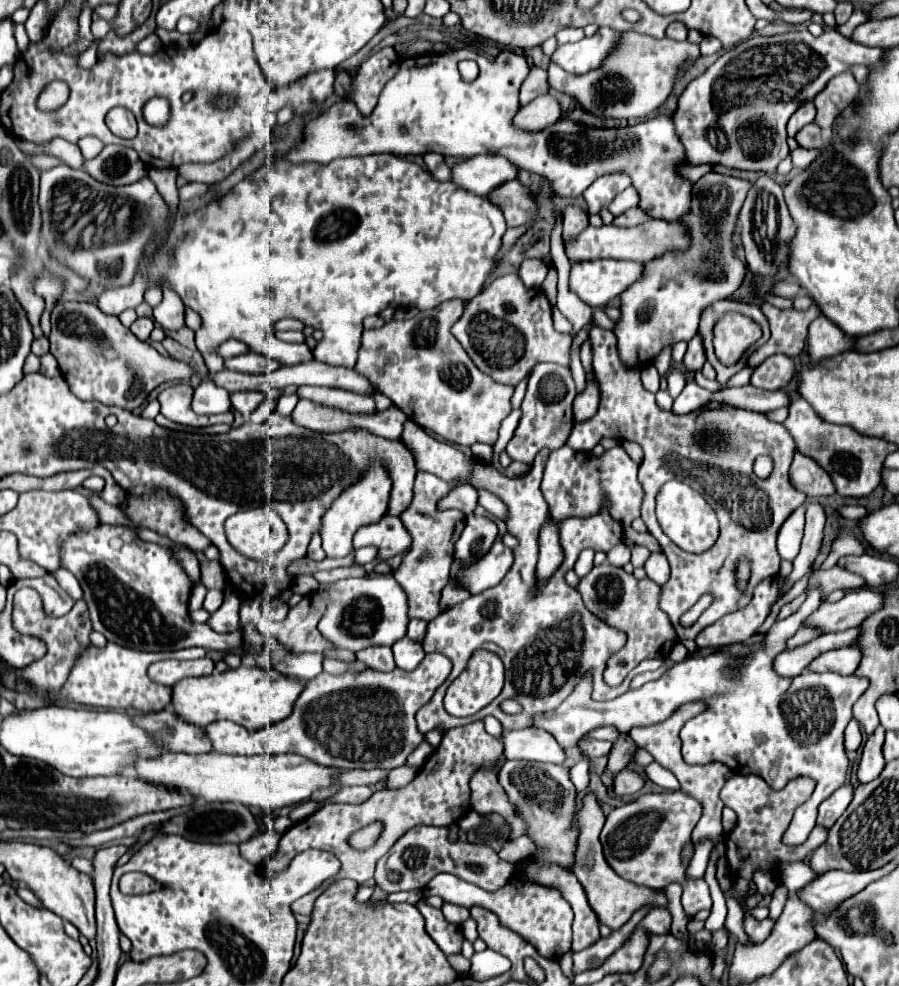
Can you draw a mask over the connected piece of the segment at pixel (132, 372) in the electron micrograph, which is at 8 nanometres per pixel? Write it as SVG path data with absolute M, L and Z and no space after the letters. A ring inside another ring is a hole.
M67 301L57 303L51 311L51 355L57 359L61 375L69 383L71 391L83 399L83 401L99 401L103 405L117 405L121 409L135 411L139 409L147 395L165 381L173 379L185 379L193 375L193 369L181 361L175 361L171 357L159 355L149 343L139 341L127 327L121 325L121 321L115 315L103 313L93 303L79 303L79 301Z

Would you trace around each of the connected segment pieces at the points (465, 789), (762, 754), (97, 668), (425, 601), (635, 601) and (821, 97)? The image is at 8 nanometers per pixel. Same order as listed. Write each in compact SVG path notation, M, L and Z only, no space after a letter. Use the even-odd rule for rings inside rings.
M473 721L469 725L455 727L453 731L445 733L445 737L439 743L439 749L435 749L429 755L429 759L425 761L425 765L419 769L419 773L409 785L395 791L389 791L389 789L375 791L365 803L359 803L357 807L325 805L323 809L319 809L305 821L291 825L281 837L277 855L273 855L273 859L267 859L267 867L271 871L283 871L297 853L307 851L307 849L325 849L325 851L331 851L341 861L341 871L332 878L355 879L357 883L367 883L369 879L373 879L377 859L381 859L405 831L409 831L415 825L447 827L451 823L457 823L471 809L469 779L473 771L481 765L493 763L501 753L503 753L501 741L491 737L485 731L483 721ZM377 819L385 823L385 829L379 841L367 851L351 849L347 845L347 837Z
M811 591L807 601L801 605L801 609L783 621L775 621L773 627L763 637L761 647L747 657L733 657L729 653L711 653L711 655L693 657L693 659L687 659L683 663L673 665L657 681L645 683L641 689L631 689L613 701L601 703L601 701L591 699L591 689L593 689L591 671L585 671L581 675L579 683L575 685L573 693L559 705L559 709L555 709L553 713L539 715L535 719L535 727L549 731L559 741L559 745L563 747L566 754L563 765L572 768L582 758L581 753L577 750L577 741L581 737L585 737L587 733L591 733L593 729L613 725L621 733L627 733L629 727L641 727L641 725L653 725L653 723L665 721L683 703L703 701L707 705L705 713L699 713L697 717L689 719L683 725L681 735L679 735L683 741L683 759L687 763L705 765L711 761L719 761L719 763L725 763L733 773L743 773L743 775L753 773L753 775L763 777L773 789L783 789L791 779L795 779L799 775L807 775L807 777L813 777L817 781L817 787L815 787L811 799L799 806L798 810L795 810L793 819L785 831L785 835L783 835L783 843L801 845L801 843L805 843L805 839L809 837L809 833L815 827L819 803L823 799L827 799L835 789L839 789L845 783L849 759L847 759L845 747L843 747L843 731L849 725L849 721L853 719L851 705L869 687L869 679L857 677L857 675L843 677L837 673L801 673L799 677L789 679L789 677L779 677L773 671L773 659L787 647L787 641L797 633L801 621L807 615L811 615L815 611L815 607L819 607L819 603L821 603L819 593Z
M107 641L105 647L87 647L75 659L75 667L71 667L71 675L63 687L63 693L77 705L89 707L107 707L115 711L123 709L137 709L141 713L163 711L171 702L172 691L169 686L153 683L147 677L147 667L161 659L201 659L207 651L201 647L169 651L169 653L145 653L133 651L129 647L121 647L113 641Z
M425 471L417 473L413 487L413 501L401 513L401 519L407 531L413 537L409 553L403 557L403 563L395 569L393 577L403 587L409 599L407 615L413 619L435 619L441 609L437 609L437 601L441 597L441 587L449 581L449 567L453 561L453 547L465 527L465 515L461 511L437 511L437 501L449 493L449 485L441 483L439 477L429 475Z
M607 561L601 565L595 565L593 571L585 577L579 579L577 585L579 593L583 595L583 601L589 611L593 611L597 617L607 621L609 625L621 629L627 633L627 645L611 655L605 671L605 681L609 685L619 685L625 675L639 665L643 659L653 659L653 657L667 657L673 645L677 643L677 635L673 631L673 625L669 617L659 609L659 585L653 583L651 579L635 579L631 573L625 573L619 567L609 565Z
M845 71L845 75L837 75L837 79L831 79L821 93L813 99L817 107L817 119L815 123L823 131L831 131L837 115L853 103L853 99L859 95L859 83L855 77Z

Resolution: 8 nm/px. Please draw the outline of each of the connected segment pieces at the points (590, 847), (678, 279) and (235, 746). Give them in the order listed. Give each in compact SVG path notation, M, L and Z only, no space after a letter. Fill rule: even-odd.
M587 795L583 799L581 811L577 813L577 825L581 827L581 835L579 835L579 841L577 841L577 855L575 855L573 873L575 873L577 881L581 883L581 887L585 889L589 905L595 911L599 923L617 931L617 927L623 927L625 921L629 919L629 915L633 915L633 911L639 911L645 905L649 905L649 907L651 905L653 907L655 905L667 905L669 899L667 899L665 891L641 887L641 885L629 883L629 881L615 875L615 871L607 865L607 861L603 857L601 843L599 843L599 833L601 833L603 823L605 823L605 815L601 811L601 805L595 801L593 795Z
M713 171L693 183L691 211L679 219L679 223L687 225L689 249L665 251L665 265L659 259L659 275L639 279L637 287L623 291L619 297L621 319L613 333L617 337L619 357L627 367L643 369L655 361L663 347L693 339L701 311L713 301L731 297L741 287L745 263L735 255L731 239L737 231L737 215L749 189L749 181Z
M429 653L425 655L425 659L419 663L417 669L413 671L403 671L403 669L393 669L389 673L381 673L381 671L375 671L375 669L367 669L363 673L343 673L343 675L329 675L329 673L321 673L319 677L311 679L305 683L305 689L301 691L301 695L297 697L295 705L293 705L293 711L287 719L279 721L279 723L271 723L269 727L263 727L259 731L247 731L245 727L233 723L233 721L215 721L211 725L205 727L205 733L209 735L209 741L213 743L213 751L217 753L233 753L233 755L279 755L279 753L295 753L295 755L301 755L301 757L307 757L307 759L313 759L313 763L321 763L325 767L339 767L339 769L395 769L395 767L401 767L405 765L405 759L407 755L423 741L423 735L417 731L417 723L415 723L415 713L433 697L433 693L437 691L437 687L449 677L451 673L451 659L441 655L441 653Z

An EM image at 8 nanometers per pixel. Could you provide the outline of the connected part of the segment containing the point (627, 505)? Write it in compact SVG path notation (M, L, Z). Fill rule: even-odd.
M567 445L549 455L543 471L543 483L541 483L541 491L545 495L545 501L549 503L550 516L541 529L541 551L537 563L537 577L541 585L549 581L549 577L563 561L558 523L565 517L595 515L605 499L611 503L613 519L617 519L621 525L631 525L631 521L639 517L643 489L637 481L637 469L639 465L625 453L621 445L605 451L601 457L595 457L591 453L577 453Z

